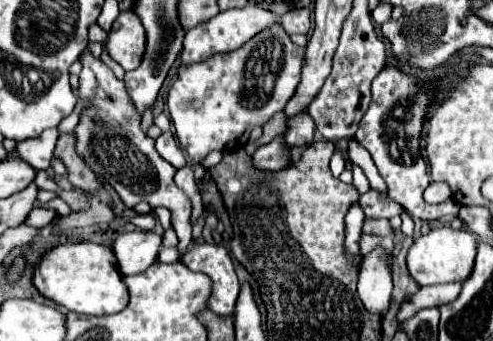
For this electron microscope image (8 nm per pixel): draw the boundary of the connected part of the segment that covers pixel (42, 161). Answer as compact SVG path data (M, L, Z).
M49 128L35 140L25 140L17 144L17 154L21 160L31 164L37 170L47 170L58 139L58 129Z

